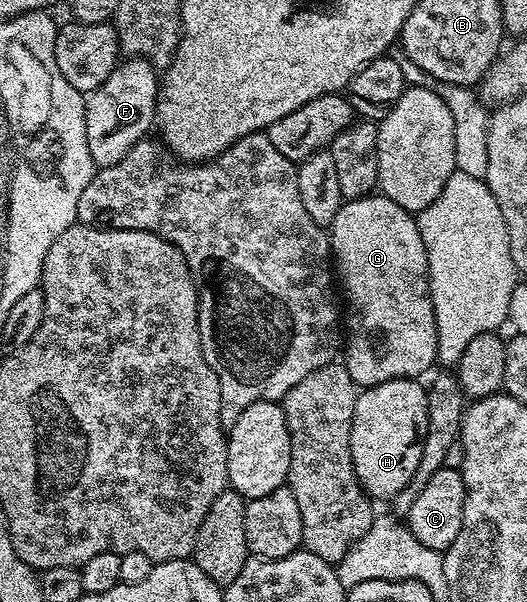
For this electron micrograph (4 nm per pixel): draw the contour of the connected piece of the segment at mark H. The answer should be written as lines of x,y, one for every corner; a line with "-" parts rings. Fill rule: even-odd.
392,379
391,381
383,381
374,387
364,388
358,394
355,401
355,417
351,421
351,461
353,462
353,472
355,477
361,482
361,487
369,496
370,500
385,499
392,501
395,496
405,488
407,481
411,481
411,477
415,477
415,469
419,469
419,457
423,457
423,441
427,433
427,409
429,408
429,392
426,384
417,379

